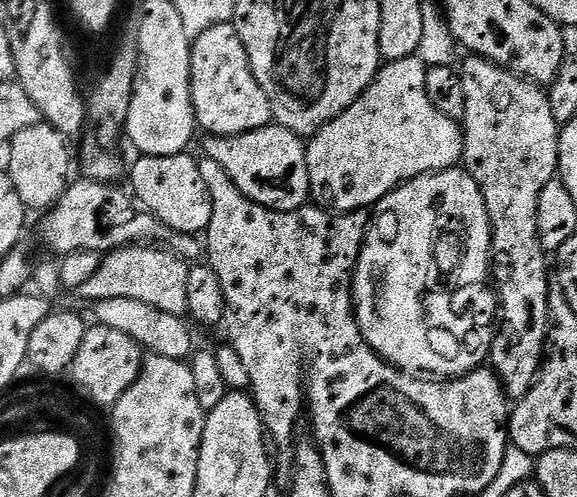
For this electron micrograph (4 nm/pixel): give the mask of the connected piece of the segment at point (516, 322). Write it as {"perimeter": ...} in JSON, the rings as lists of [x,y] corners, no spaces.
{"perimeter":[[[472,55],[466,56],[466,61],[459,65],[461,74],[461,82],[463,83],[463,96],[466,100],[465,120],[463,122],[463,136],[465,139],[465,152],[463,154],[463,168],[465,172],[470,173],[475,179],[475,183],[479,183],[479,187],[483,191],[483,199],[487,203],[487,215],[489,222],[493,228],[493,247],[492,256],[495,258],[495,269],[502,273],[501,289],[499,285],[499,324],[495,329],[493,345],[489,348],[489,361],[491,368],[496,373],[498,380],[501,381],[502,388],[510,398],[520,399],[527,393],[530,386],[536,380],[538,370],[541,369],[541,359],[544,352],[544,345],[547,340],[547,328],[549,323],[549,291],[551,288],[549,279],[545,275],[545,260],[547,254],[542,249],[537,239],[537,199],[539,191],[551,180],[558,176],[557,171],[557,138],[559,136],[559,126],[555,115],[551,115],[551,103],[549,102],[549,94],[542,86],[526,81],[524,77],[519,77],[515,73],[509,73],[505,69],[500,69],[498,65],[493,65],[490,61],[484,61],[482,57]]]}

